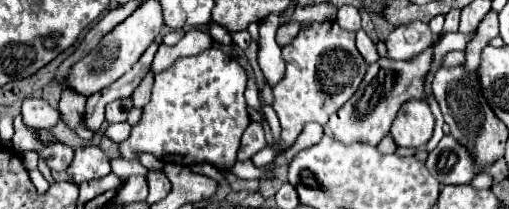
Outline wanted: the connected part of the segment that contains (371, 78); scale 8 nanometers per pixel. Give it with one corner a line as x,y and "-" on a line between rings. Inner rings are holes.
432,47
426,49
412,61
394,61
394,59
378,59
376,63
368,65
366,77
358,87
358,93
330,117
324,127
324,134
352,145
354,141
362,141
364,145
378,145
392,127
392,121
402,103
410,99
422,99
424,95
424,77
430,71
432,63

